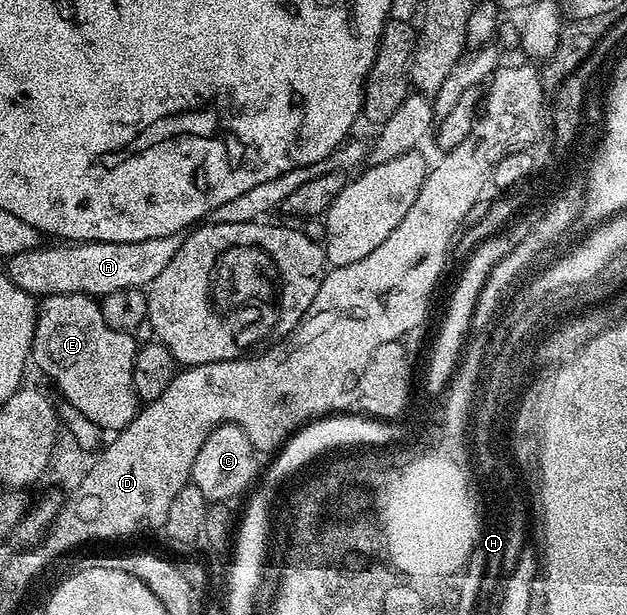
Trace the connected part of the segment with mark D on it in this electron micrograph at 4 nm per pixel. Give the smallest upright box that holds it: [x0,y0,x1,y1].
[17,63,541,576]

